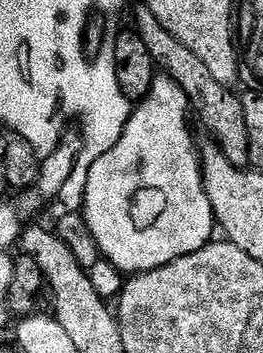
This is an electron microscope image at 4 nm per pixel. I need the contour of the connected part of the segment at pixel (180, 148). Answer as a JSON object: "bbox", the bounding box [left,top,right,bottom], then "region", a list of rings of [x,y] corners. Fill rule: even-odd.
{"bbox":[82,74,214,271],"region":[[[157,74],[148,96],[135,104],[128,116],[122,137],[118,137],[113,147],[101,150],[101,155],[88,171],[82,214],[99,254],[105,260],[108,258],[120,271],[153,271],[162,265],[170,265],[170,261],[178,257],[198,253],[198,249],[209,242],[214,222],[212,206],[210,197],[206,197],[204,178],[200,172],[200,152],[188,128],[188,115],[190,119],[188,98],[183,89],[167,75]]]}

